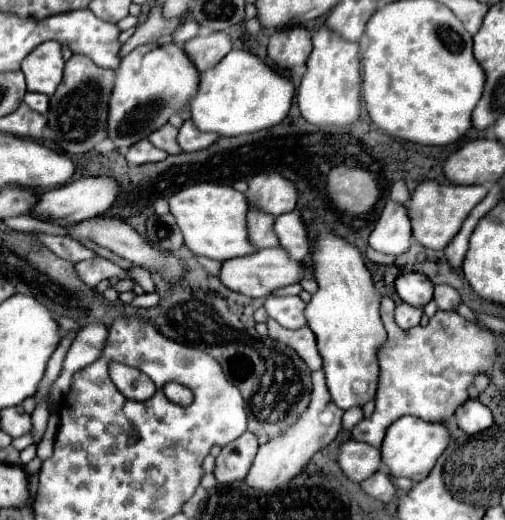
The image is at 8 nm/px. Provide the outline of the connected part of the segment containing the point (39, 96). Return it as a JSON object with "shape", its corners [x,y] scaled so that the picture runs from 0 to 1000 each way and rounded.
{"shape":[[[53,175],[50,179],[50,198],[73,213],[73,217],[93,217],[97,210],[97,187],[85,183],[85,179],[65,179],[65,175]]]}

